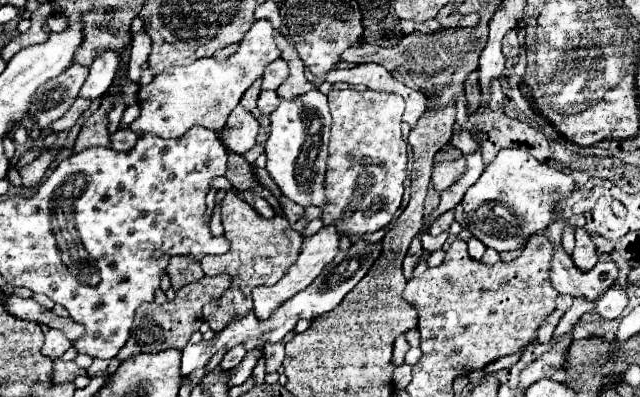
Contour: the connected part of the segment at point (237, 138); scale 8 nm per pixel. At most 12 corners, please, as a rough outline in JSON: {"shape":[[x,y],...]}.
{"shape":[[237,106],[217,132],[237,154],[255,146],[259,122]]}

